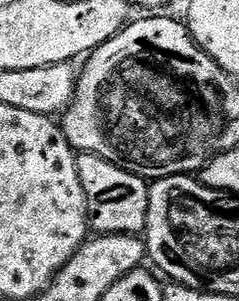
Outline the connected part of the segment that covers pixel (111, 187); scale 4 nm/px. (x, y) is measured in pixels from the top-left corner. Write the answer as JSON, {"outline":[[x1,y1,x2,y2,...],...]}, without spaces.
{"outline":[[76,155,77,174,87,199,87,219,90,227,99,234,125,232,139,234,147,227,149,214,149,184,132,172,118,168,96,156]]}

